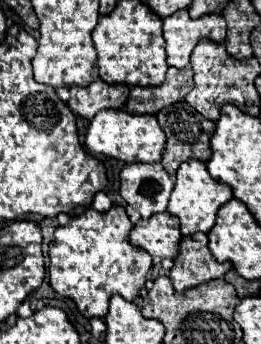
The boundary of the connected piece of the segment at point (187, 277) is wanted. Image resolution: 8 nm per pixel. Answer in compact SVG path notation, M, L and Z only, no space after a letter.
M202 232L184 236L180 240L180 252L174 258L174 266L168 272L174 288L184 292L202 282L222 278L232 268L230 262L216 262L208 250L208 238Z

